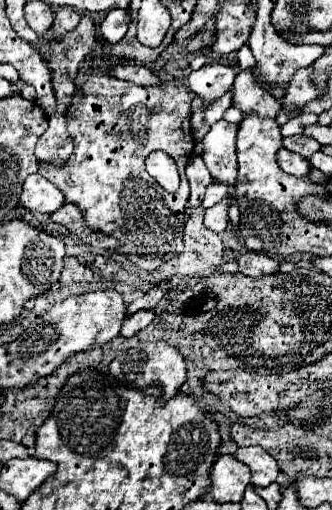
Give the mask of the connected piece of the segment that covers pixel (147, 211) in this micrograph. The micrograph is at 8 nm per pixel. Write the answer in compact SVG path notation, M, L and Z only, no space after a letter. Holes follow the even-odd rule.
M79 72L76 81L74 101L68 109L68 131L74 141L74 151L70 159L56 167L40 161L40 175L52 181L64 195L66 201L78 205L84 211L84 219L90 229L102 231L116 237L122 247L120 251L130 257L134 265L144 271L154 271L162 263L170 261L174 255L182 253L182 233L184 233L184 209L190 195L188 179L184 167L194 149L194 137L190 129L190 91L178 80L172 80L158 87L140 87L130 81L120 81L110 75ZM156 151L166 151L178 165L180 173L180 193L166 193L144 167L144 159Z

